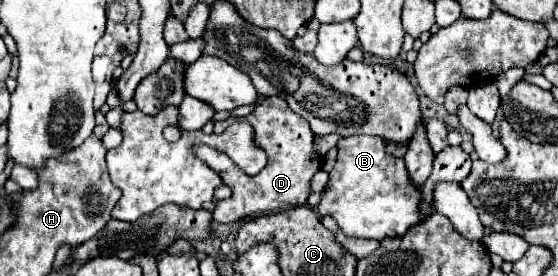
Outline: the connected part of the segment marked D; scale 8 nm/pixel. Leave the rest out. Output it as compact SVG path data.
M270 96L262 104L256 104L256 108L244 118L224 120L222 130L234 122L252 124L254 144L266 152L268 162L266 162L266 168L260 172L260 176L246 176L244 172L232 166L232 160L228 160L228 156L204 144L194 146L194 154L204 164L208 164L214 172L218 172L222 176L222 182L232 190L232 196L228 200L216 202L216 210L212 212L214 220L218 224L232 224L252 214L270 214L270 210L282 210L286 206L302 206L308 198L310 178L318 172L318 158L312 154L310 124L302 116L294 114L286 106L284 98L278 98L278 96Z

